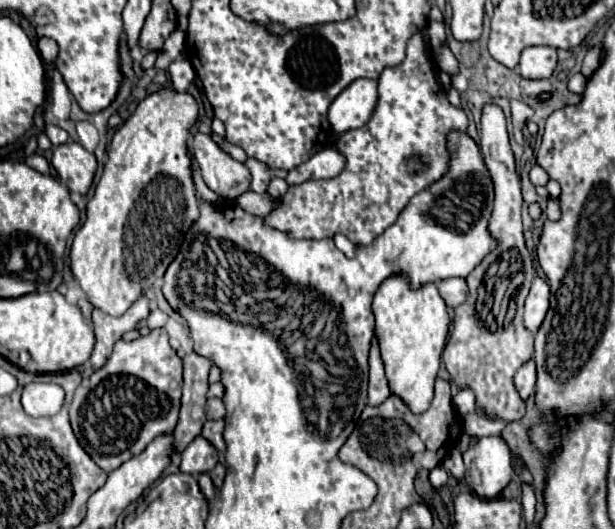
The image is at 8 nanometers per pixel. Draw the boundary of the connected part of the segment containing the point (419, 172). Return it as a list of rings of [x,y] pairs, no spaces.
[[[417,31],[407,41],[407,55],[397,67],[385,67],[377,85],[379,85],[379,101],[373,117],[361,129],[347,131],[337,141],[337,151],[345,157],[343,171],[333,179],[311,179],[303,185],[289,187],[287,195],[281,199],[281,207],[265,217],[265,223],[287,231],[295,239],[325,239],[335,233],[343,233],[353,243],[369,245],[375,235],[385,231],[391,223],[395,223],[397,215],[409,203],[409,197],[417,195],[421,189],[437,181],[447,171],[447,133],[451,129],[467,129],[469,117],[463,109],[453,107],[447,101],[447,93],[439,83],[437,63],[431,61],[431,47],[425,41],[425,33]]]

